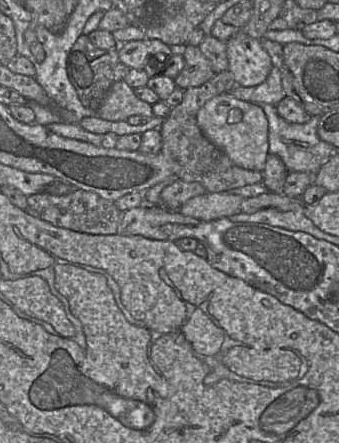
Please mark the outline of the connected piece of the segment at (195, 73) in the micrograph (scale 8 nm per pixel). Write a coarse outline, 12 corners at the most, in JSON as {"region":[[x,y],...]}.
{"region":[[198,46],[176,49],[185,60],[174,78],[183,90],[215,75]]}

